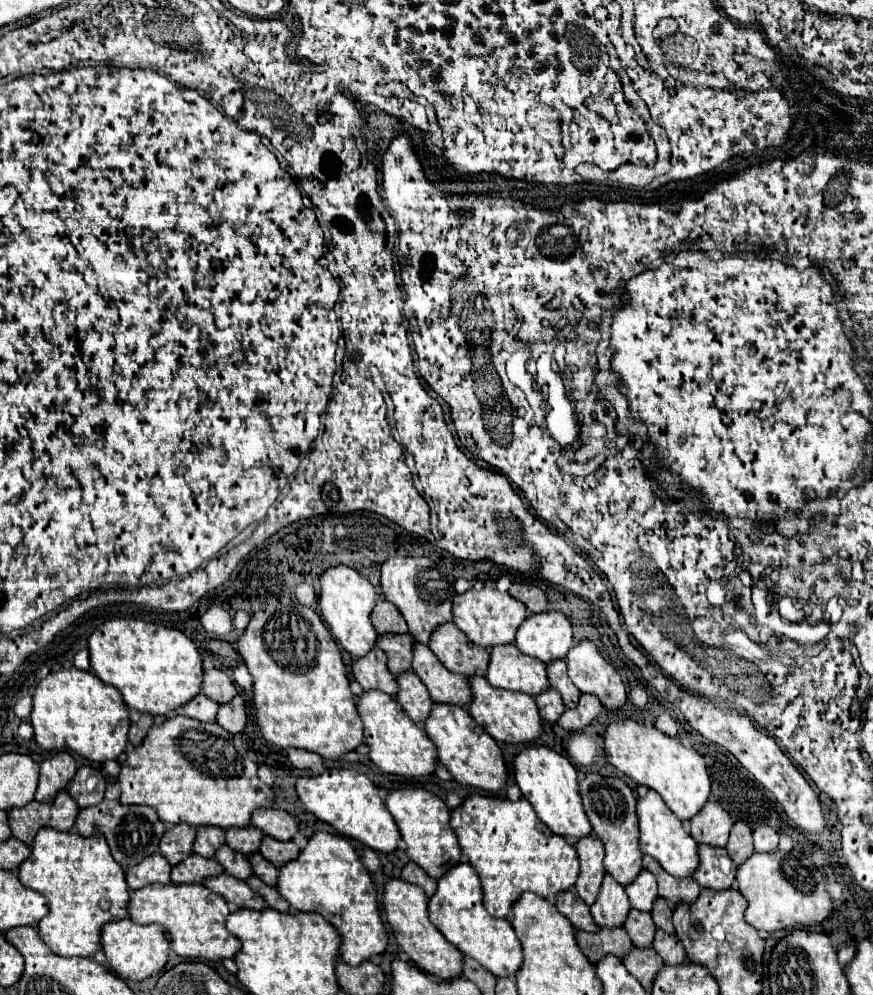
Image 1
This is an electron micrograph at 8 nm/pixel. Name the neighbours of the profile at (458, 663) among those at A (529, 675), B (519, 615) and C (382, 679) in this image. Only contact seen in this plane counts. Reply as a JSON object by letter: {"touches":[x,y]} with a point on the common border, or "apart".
{"A":{"touches":[488,664]},"B":{"touches":[467,638]},"C":"apart"}

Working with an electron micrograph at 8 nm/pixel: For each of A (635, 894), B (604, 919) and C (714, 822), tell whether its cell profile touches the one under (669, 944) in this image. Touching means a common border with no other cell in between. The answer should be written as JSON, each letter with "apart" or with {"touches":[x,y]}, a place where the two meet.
{"A":"apart","B":"apart","C":"apart"}

